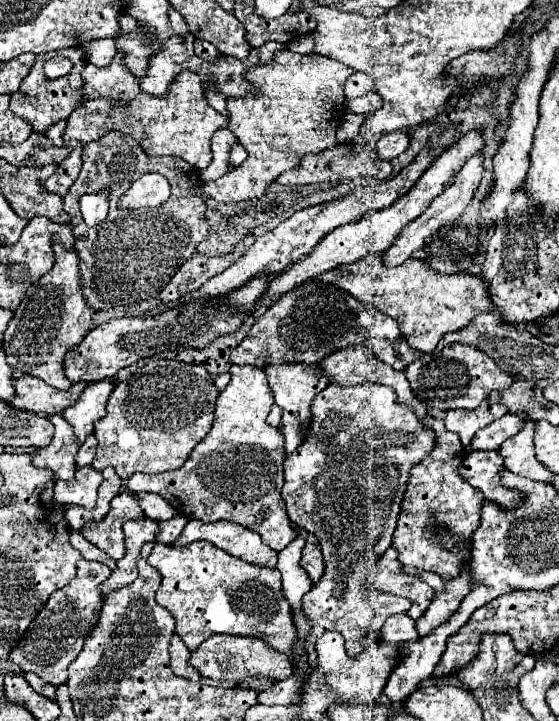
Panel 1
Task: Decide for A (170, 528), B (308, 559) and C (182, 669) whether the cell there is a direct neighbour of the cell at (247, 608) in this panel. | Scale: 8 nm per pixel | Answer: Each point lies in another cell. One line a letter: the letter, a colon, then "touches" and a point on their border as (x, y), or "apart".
A: touches (162, 543)
B: apart
C: touches (182, 641)

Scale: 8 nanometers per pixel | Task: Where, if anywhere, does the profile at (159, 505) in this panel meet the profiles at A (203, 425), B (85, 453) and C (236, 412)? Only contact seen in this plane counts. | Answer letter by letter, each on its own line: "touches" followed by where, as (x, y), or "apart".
A: apart
B: apart
C: touches (161, 497)

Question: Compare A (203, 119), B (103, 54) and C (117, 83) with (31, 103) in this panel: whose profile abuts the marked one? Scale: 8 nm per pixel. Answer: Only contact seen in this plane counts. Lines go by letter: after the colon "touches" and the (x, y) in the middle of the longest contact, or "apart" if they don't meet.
A: touches (74, 109)
B: touches (83, 54)
C: touches (82, 81)

